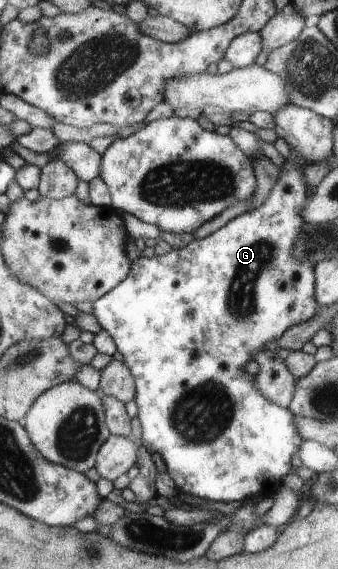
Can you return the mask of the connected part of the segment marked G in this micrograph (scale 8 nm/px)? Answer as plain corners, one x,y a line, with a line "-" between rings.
291,148
289,152
289,158
286,158
286,162
284,167
279,170
279,177
276,179
276,182
273,184
272,190
268,193
268,196
265,198
265,201
258,207
252,208
248,212
245,212
243,215
232,219
227,225
224,225
222,228
219,228
215,233
204,237
203,239
195,239
189,245
186,245
183,249
172,249
170,253
162,256
155,256
152,259
147,259
146,257
140,256
140,258
136,259
133,264
133,271
130,273
127,279
124,279
117,287
114,287
114,290
108,291
103,297
96,299
92,303
92,307
94,308
93,315
96,317
100,328
103,331
106,331
110,337
113,339
113,343
116,345
116,350
118,350
124,357
124,364
128,369
130,369
134,386
135,386
135,399
133,400
136,403
136,406
139,410
139,415
137,416
142,424
142,439
139,441
142,443
142,446
150,453
158,452
162,456
164,463
166,464
166,472
170,474
170,478
174,480
176,484
176,488
178,489
178,494
184,494
186,496
198,497
200,499
205,499
206,501
213,502
224,502
224,503
234,503
235,501
242,501
244,499
257,499
258,497
272,497
273,493
276,492
281,486
282,477
286,476
290,473
291,467
291,459
294,453
298,452
298,449
301,447
301,444
304,440
301,439
300,432
297,431
297,424
294,424
294,415
289,411
288,408
279,407
277,404
271,403
268,399
265,399
265,396
261,395
261,392
257,391
255,384
253,383
252,375
248,373
244,373
244,369
242,369
242,365
244,363
248,363
248,361
252,360
252,355
258,351
258,349
263,349
262,345
264,343
268,343
268,341
277,341
291,326
295,324
300,324
302,321
310,320
314,313
318,309
320,309
319,304
316,299
316,283
315,283
315,274
313,273
314,264
305,260
298,260
297,256
293,255
293,246
294,243
297,242
297,239
301,237
301,232
303,227
306,225
305,220
302,220
301,212
303,207
303,202
307,199
306,189
307,181
303,176
303,170
306,165
310,165
307,163
307,159
304,156
301,156
296,148

